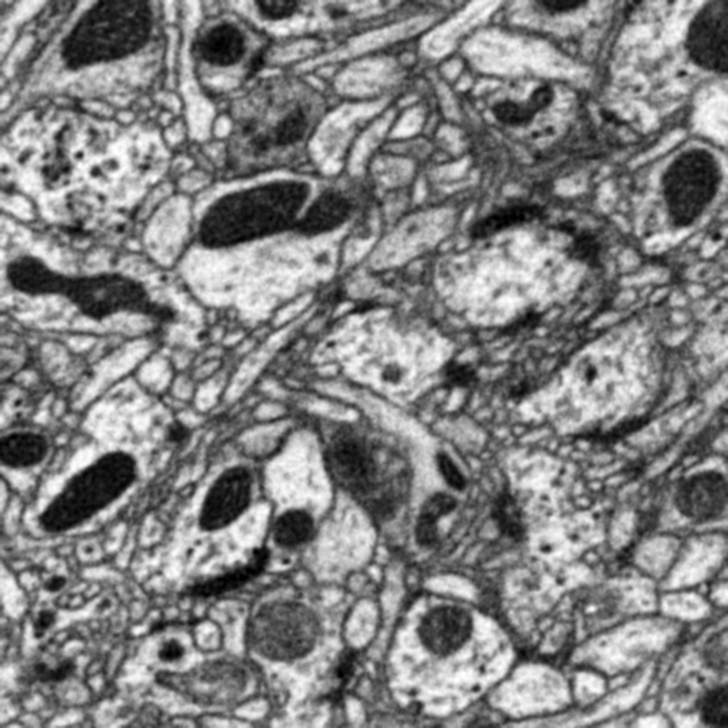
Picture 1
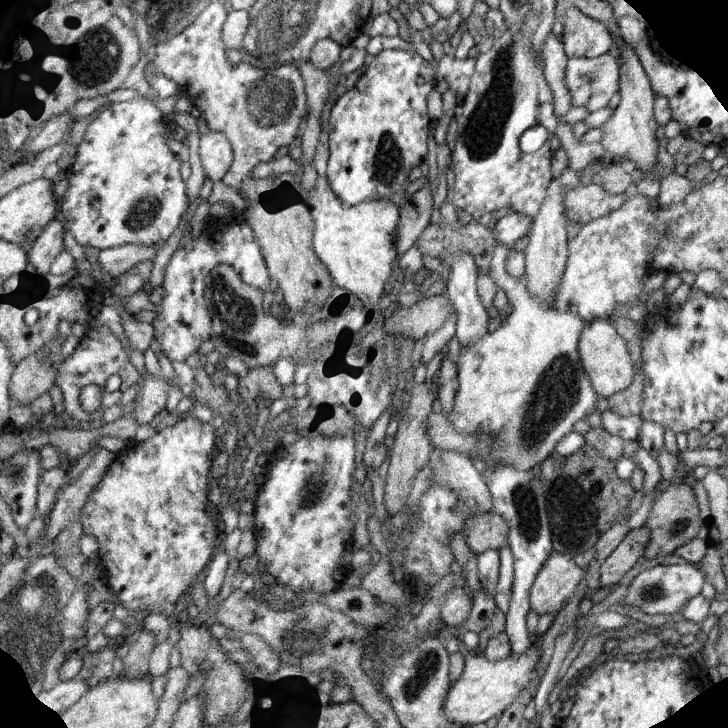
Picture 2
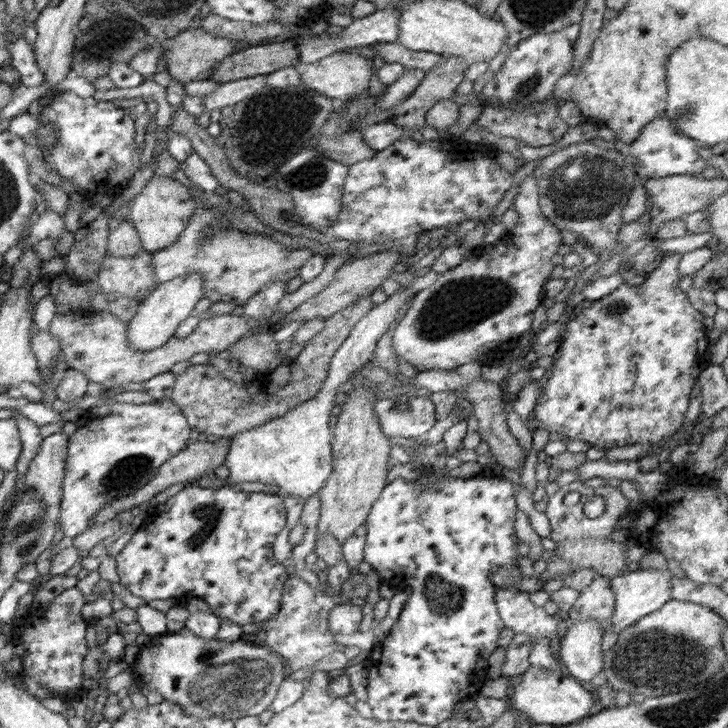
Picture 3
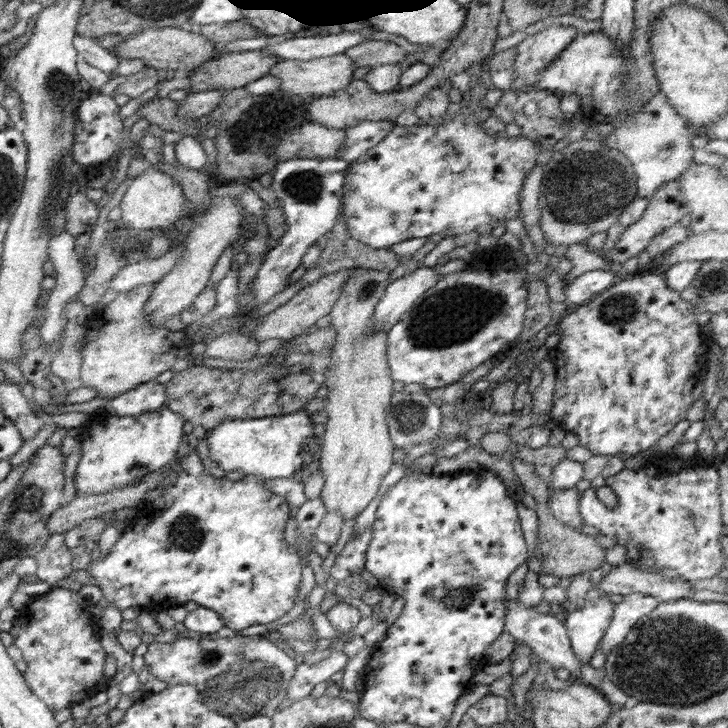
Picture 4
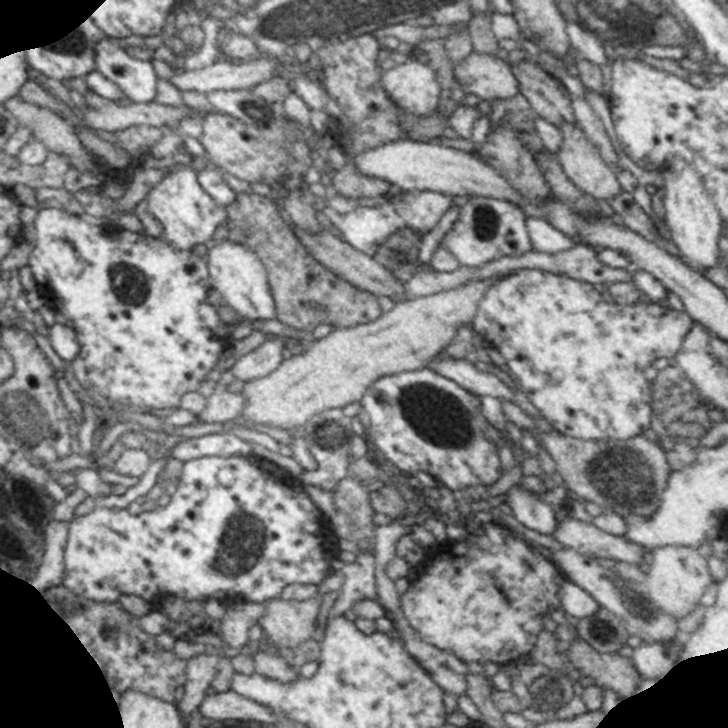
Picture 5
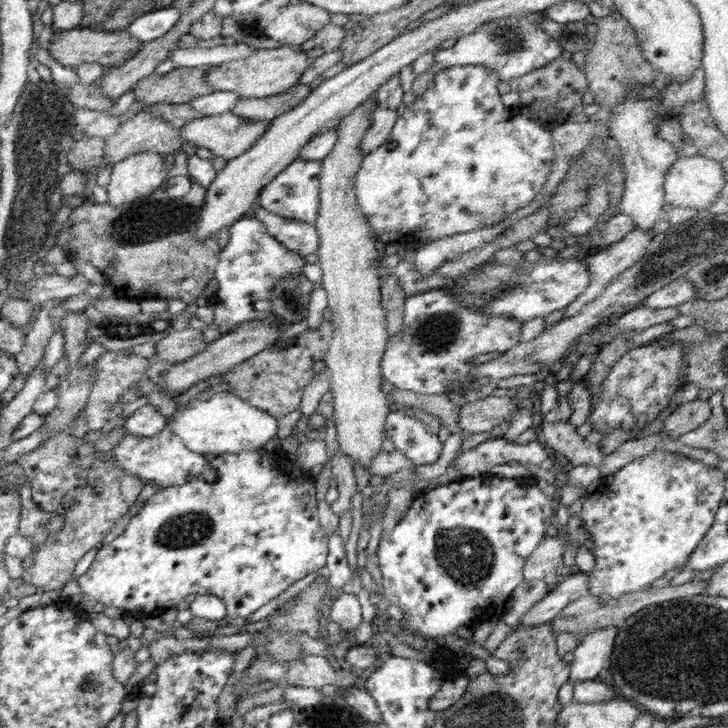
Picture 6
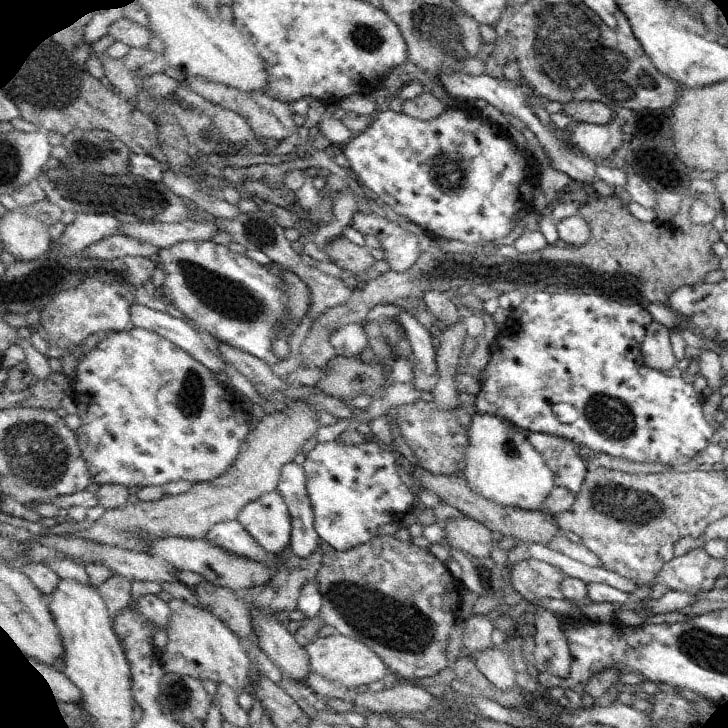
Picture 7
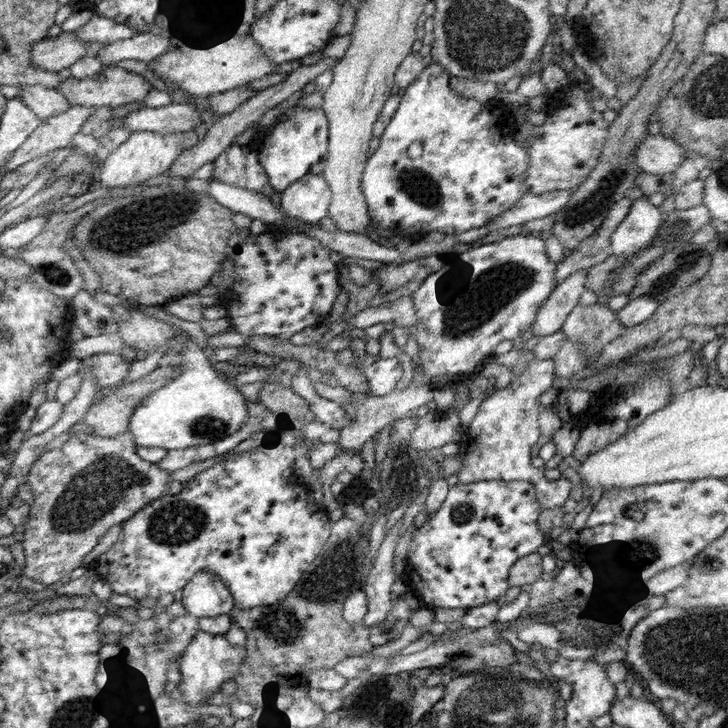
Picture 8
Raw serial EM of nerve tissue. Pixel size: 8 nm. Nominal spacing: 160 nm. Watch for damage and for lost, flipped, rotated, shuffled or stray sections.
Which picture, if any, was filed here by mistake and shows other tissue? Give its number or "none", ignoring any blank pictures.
none

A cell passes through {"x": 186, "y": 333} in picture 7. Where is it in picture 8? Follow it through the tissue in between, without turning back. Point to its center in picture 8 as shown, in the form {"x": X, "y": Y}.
{"x": 532, "y": 207}

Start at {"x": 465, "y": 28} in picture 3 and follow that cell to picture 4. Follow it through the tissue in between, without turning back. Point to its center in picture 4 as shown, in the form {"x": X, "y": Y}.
{"x": 422, "y": 18}

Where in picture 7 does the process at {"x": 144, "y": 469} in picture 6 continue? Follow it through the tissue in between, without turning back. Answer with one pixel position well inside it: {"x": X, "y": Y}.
{"x": 562, "y": 456}

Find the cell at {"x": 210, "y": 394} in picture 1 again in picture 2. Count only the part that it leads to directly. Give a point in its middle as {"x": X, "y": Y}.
{"x": 471, "y": 325}

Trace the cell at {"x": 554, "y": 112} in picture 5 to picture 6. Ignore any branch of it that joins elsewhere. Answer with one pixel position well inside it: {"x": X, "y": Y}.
{"x": 178, "y": 86}

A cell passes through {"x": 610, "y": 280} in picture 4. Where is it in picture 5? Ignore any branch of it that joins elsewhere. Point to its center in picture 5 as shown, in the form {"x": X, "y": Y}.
{"x": 529, "y": 510}

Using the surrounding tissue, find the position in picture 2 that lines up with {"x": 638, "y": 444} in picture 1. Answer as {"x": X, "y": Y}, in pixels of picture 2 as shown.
{"x": 97, "y": 470}

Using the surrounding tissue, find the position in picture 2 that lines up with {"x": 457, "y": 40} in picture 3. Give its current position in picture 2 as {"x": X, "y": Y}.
{"x": 503, "y": 678}

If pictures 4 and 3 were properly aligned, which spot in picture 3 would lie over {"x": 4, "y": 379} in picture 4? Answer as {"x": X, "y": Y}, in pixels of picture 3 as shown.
{"x": 4, "y": 379}

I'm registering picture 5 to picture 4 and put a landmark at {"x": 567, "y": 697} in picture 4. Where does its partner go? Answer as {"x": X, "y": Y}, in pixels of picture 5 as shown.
{"x": 165, "y": 699}

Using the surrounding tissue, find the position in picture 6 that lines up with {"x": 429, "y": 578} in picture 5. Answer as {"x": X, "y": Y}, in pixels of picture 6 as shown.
{"x": 583, "y": 410}

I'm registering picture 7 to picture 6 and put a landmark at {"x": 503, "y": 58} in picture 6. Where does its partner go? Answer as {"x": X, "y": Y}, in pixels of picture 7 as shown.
{"x": 47, "y": 435}

